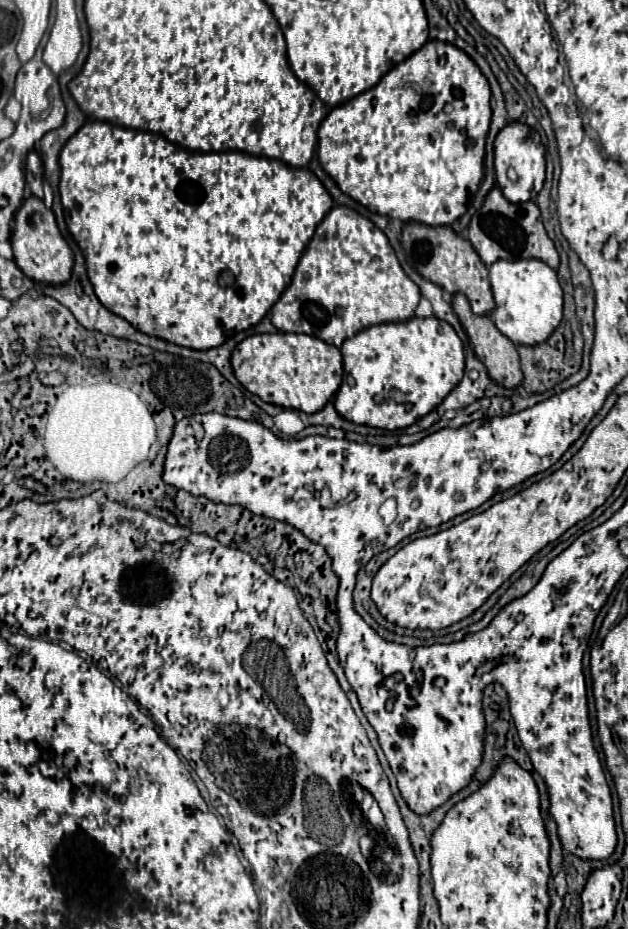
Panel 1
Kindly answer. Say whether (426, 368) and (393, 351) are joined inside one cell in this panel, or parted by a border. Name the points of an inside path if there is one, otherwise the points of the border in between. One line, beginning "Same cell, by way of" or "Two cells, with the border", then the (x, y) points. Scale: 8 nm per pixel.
Same cell, by way of (410, 358)

